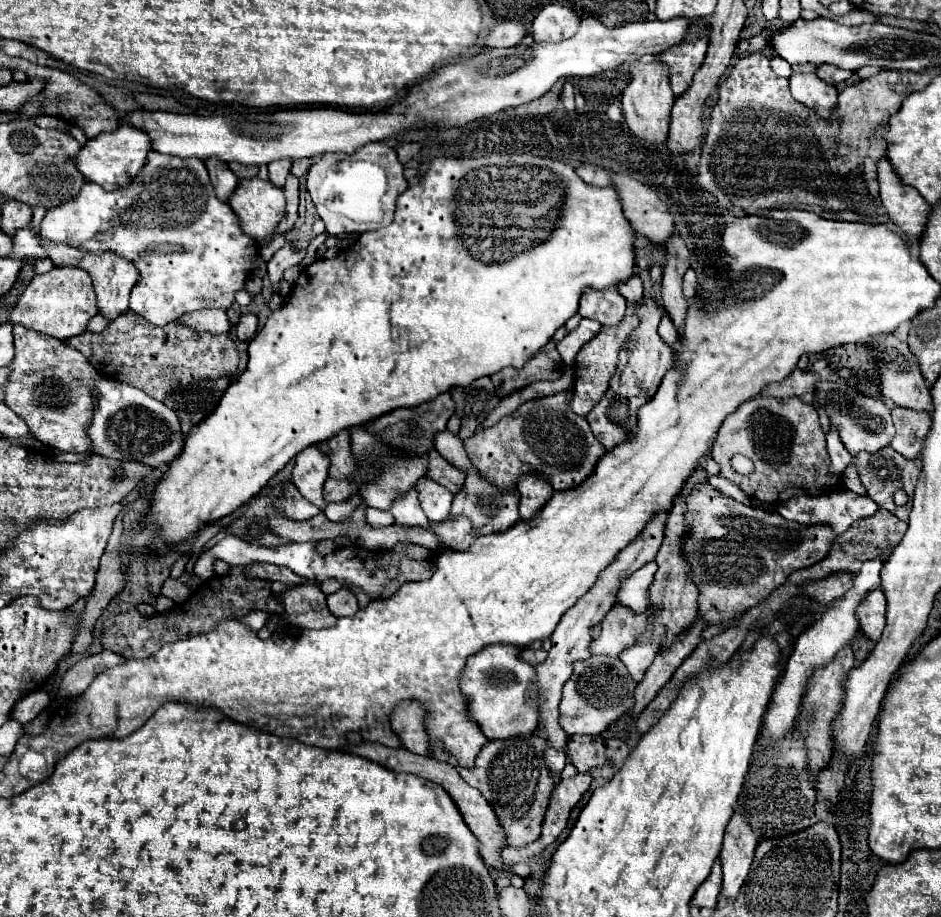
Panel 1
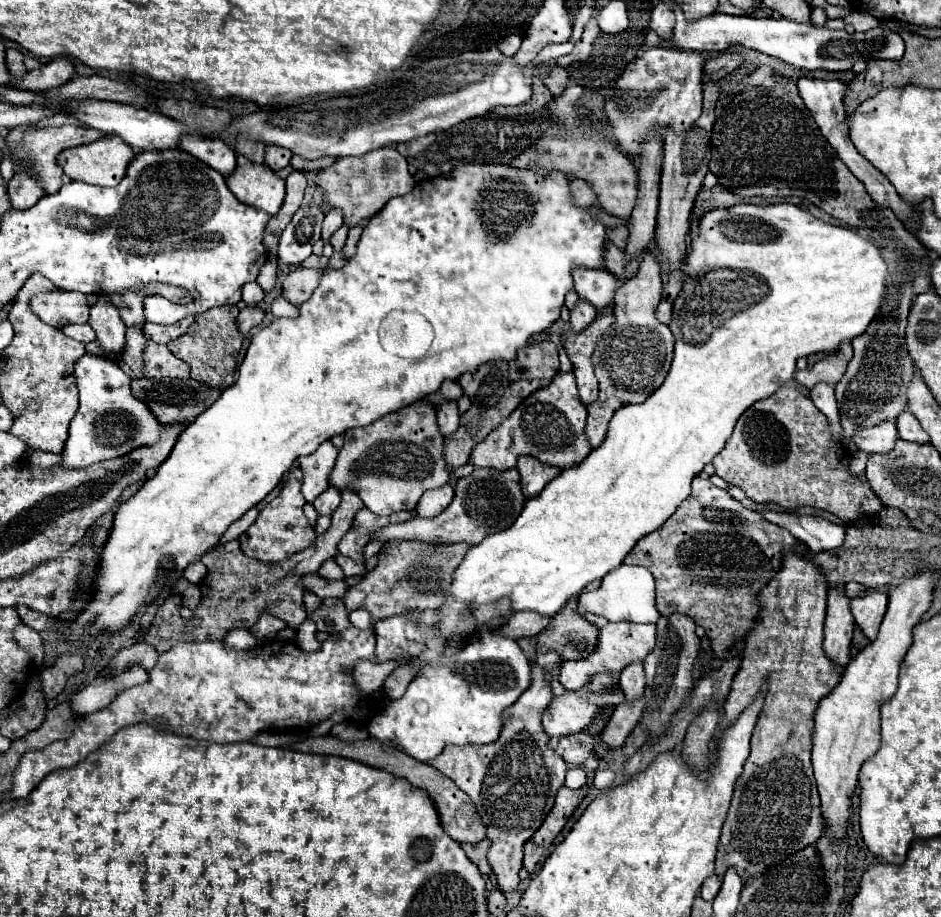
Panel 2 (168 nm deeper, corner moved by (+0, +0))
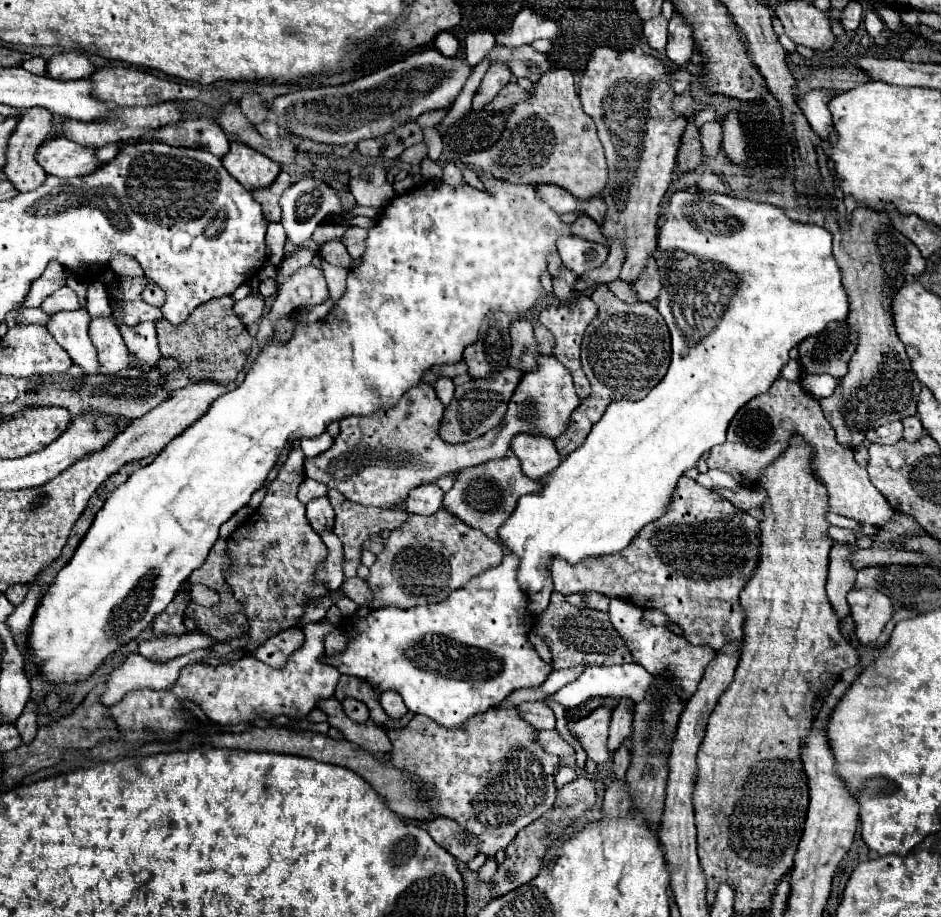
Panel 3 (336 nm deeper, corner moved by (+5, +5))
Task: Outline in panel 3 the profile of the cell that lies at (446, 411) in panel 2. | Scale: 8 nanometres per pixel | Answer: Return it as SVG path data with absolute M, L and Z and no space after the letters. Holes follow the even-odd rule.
M438 378L438 382L434 384L434 388L436 388L438 398L444 402L444 406L448 406L448 402L450 402L450 398L452 398L452 394L454 394L454 384L452 384L452 380L450 380L450 378Z

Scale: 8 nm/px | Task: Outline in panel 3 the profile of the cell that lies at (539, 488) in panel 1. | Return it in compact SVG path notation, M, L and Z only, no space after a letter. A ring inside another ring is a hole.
M516 434L512 438L512 450L522 462L522 472L528 478L544 480L560 464L560 454L552 440L534 434Z

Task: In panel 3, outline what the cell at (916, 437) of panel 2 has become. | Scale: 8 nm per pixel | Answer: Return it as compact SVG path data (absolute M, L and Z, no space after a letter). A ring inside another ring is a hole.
M916 416L904 418L902 424L904 424L904 438L908 442L916 442L920 436L924 436L924 426L922 426L922 422Z

